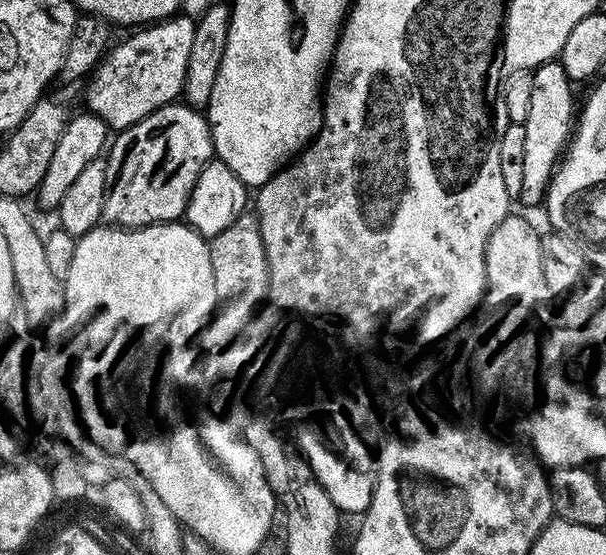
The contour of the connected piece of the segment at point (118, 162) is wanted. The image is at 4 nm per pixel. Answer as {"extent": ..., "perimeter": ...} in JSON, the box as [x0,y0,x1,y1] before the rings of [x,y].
{"extent":[103,103,215,229],"perimeter":[[[172,103],[161,107],[157,111],[150,113],[145,119],[141,119],[137,124],[131,125],[118,134],[119,137],[110,142],[109,152],[105,160],[107,170],[105,171],[105,203],[103,204],[103,221],[108,225],[113,225],[121,229],[140,229],[146,225],[161,225],[164,221],[179,221],[186,214],[189,195],[193,189],[193,183],[197,181],[197,175],[201,175],[203,166],[212,160],[215,145],[211,142],[211,125],[207,122],[206,116],[200,110],[194,109],[192,105],[186,103]]]}

